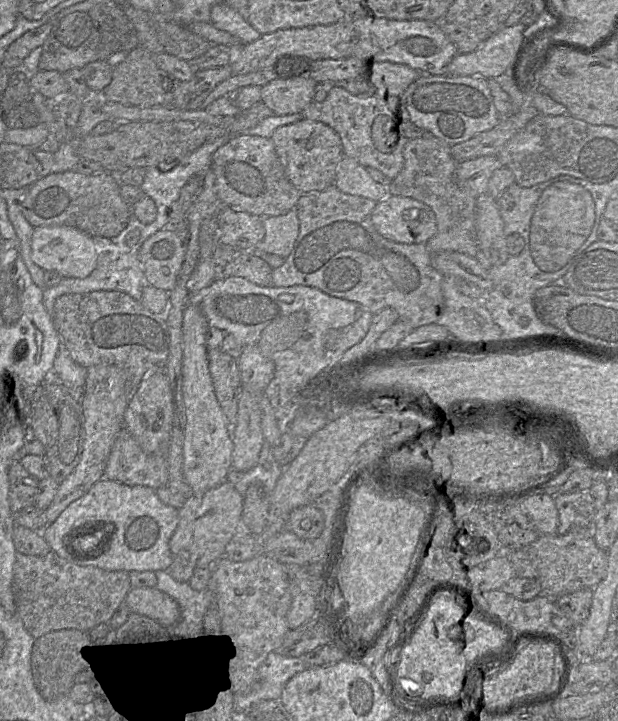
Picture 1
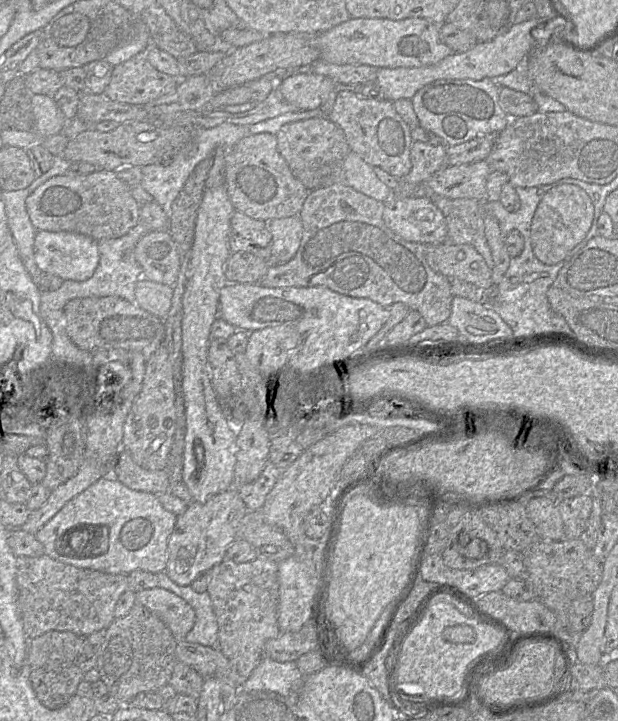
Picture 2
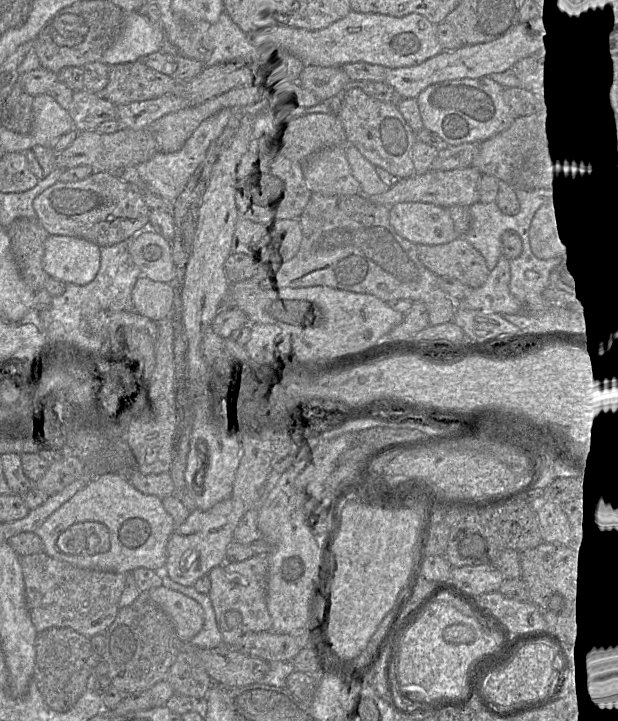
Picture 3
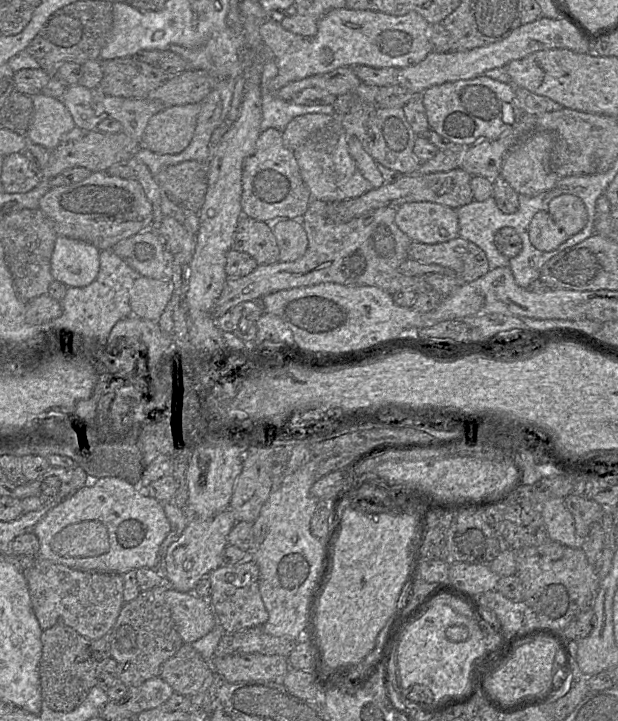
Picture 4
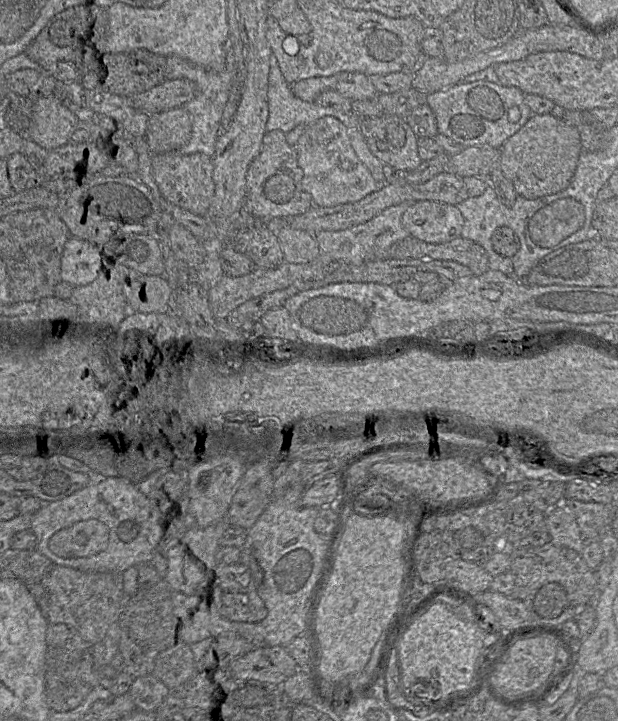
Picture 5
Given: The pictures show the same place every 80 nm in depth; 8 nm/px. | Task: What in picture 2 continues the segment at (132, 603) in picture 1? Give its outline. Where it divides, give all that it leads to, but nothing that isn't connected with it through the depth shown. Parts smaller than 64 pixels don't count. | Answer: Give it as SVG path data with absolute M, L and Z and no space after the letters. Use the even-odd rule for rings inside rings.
M157 587L136 592L136 604L156 614L170 629L177 642L185 641L195 623L194 609L176 594Z

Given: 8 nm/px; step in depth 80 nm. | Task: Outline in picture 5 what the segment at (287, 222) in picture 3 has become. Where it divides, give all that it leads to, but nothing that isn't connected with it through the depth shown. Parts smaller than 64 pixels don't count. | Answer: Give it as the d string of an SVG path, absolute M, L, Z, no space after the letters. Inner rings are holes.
M288 225L274 229L282 248L284 262L304 264L318 257L319 248L312 233Z

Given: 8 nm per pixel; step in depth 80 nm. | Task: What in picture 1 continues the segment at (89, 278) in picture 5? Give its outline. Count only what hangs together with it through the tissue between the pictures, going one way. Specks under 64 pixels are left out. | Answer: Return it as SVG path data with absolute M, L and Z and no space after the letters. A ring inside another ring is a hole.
M64 225L34 227L31 258L43 270L55 271L63 278L86 278L97 264L93 238L74 227Z

